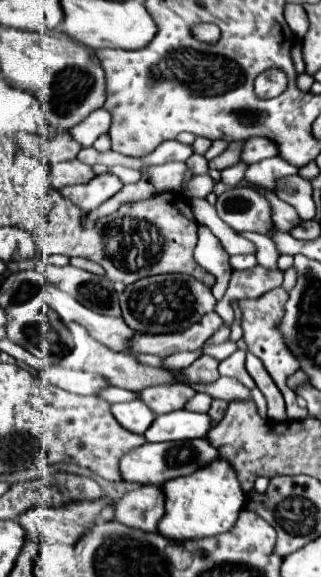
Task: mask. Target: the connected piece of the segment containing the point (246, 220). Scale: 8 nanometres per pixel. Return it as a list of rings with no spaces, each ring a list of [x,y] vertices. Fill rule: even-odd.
[[[228,188],[224,194],[218,196],[218,202],[216,202],[216,210],[218,210],[218,216],[236,232],[260,232],[260,234],[266,234],[270,228],[272,228],[272,222],[270,222],[270,204],[254,190],[250,188]]]

